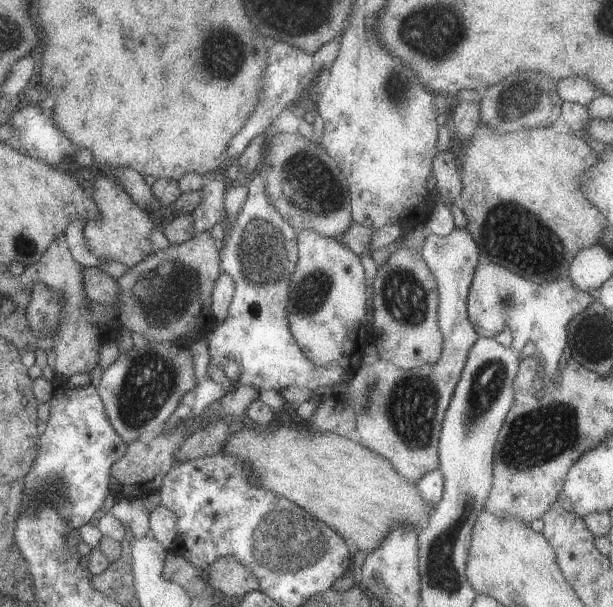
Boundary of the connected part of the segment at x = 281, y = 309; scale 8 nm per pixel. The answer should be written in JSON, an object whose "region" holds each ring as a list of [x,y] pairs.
{"region":[[[222,169],[213,170],[201,175],[201,188],[199,188],[199,204],[191,215],[191,224],[195,235],[209,231],[216,222],[223,226],[223,244],[218,244],[219,263],[221,270],[226,273],[234,284],[233,298],[227,308],[227,316],[214,330],[207,332],[207,350],[209,351],[209,363],[211,366],[223,367],[227,361],[235,360],[241,368],[238,382],[241,385],[253,386],[259,390],[275,390],[280,393],[283,388],[300,387],[306,390],[315,388],[331,388],[341,386],[350,377],[350,373],[330,363],[326,366],[315,366],[311,360],[307,360],[299,350],[299,346],[293,340],[287,324],[287,311],[290,301],[290,282],[295,270],[298,258],[296,246],[296,232],[283,219],[283,216],[275,210],[264,194],[263,174],[252,174],[245,183],[249,190],[247,200],[241,206],[237,218],[229,224],[224,210],[224,194],[229,183],[223,178]]]}

